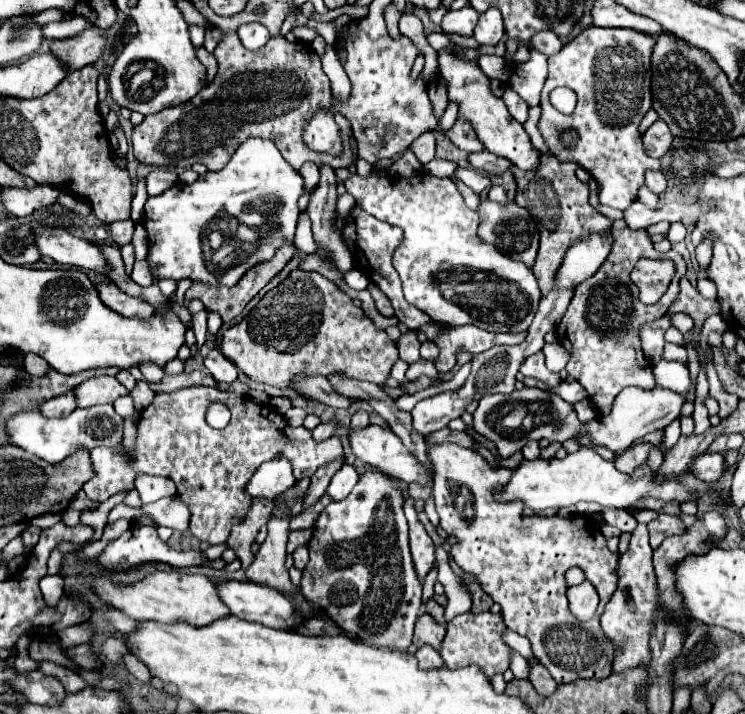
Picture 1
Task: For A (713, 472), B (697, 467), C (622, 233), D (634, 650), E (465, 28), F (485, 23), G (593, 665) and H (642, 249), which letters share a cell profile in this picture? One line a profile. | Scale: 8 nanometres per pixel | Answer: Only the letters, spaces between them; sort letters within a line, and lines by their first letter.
A B
C H
D
E
F
G

